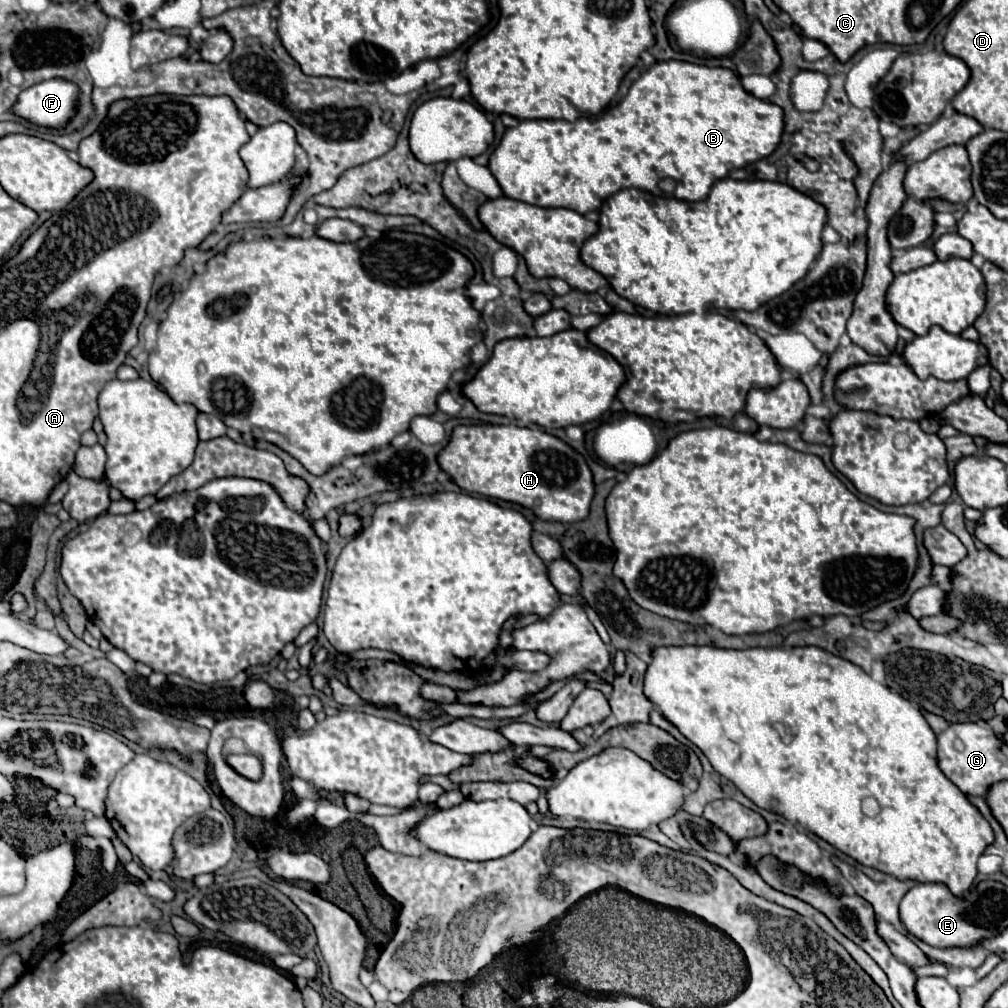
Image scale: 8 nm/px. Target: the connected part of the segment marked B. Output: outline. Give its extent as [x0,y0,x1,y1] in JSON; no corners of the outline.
[489,60,783,214]

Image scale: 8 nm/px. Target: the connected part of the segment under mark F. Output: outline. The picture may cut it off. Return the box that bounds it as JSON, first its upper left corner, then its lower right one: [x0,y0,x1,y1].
[9,78,81,130]

